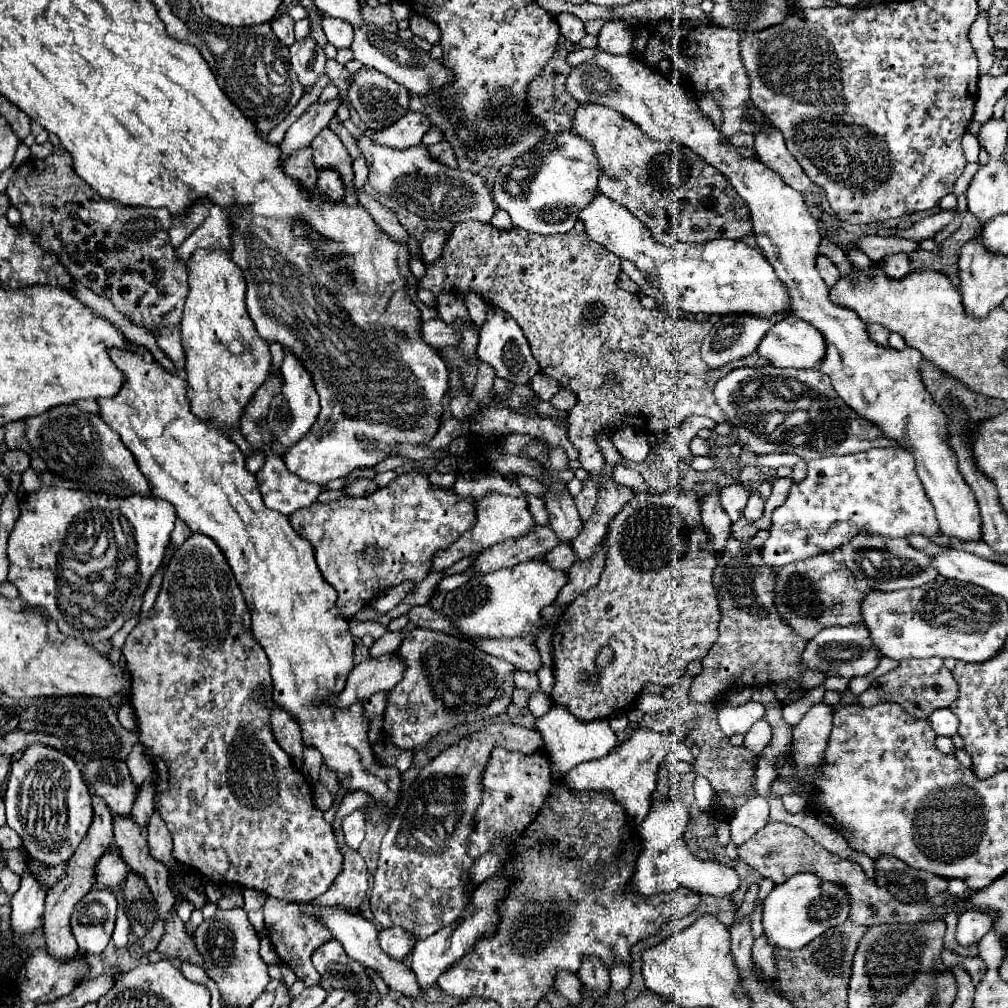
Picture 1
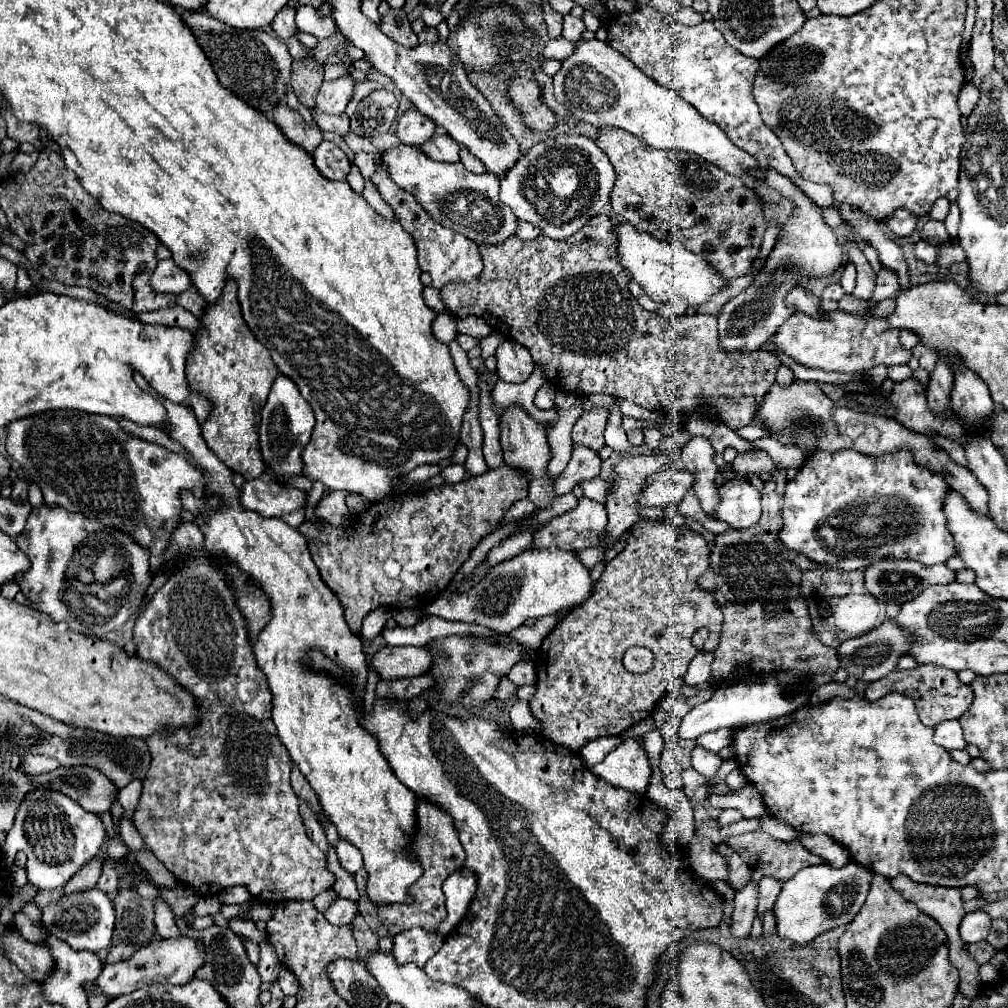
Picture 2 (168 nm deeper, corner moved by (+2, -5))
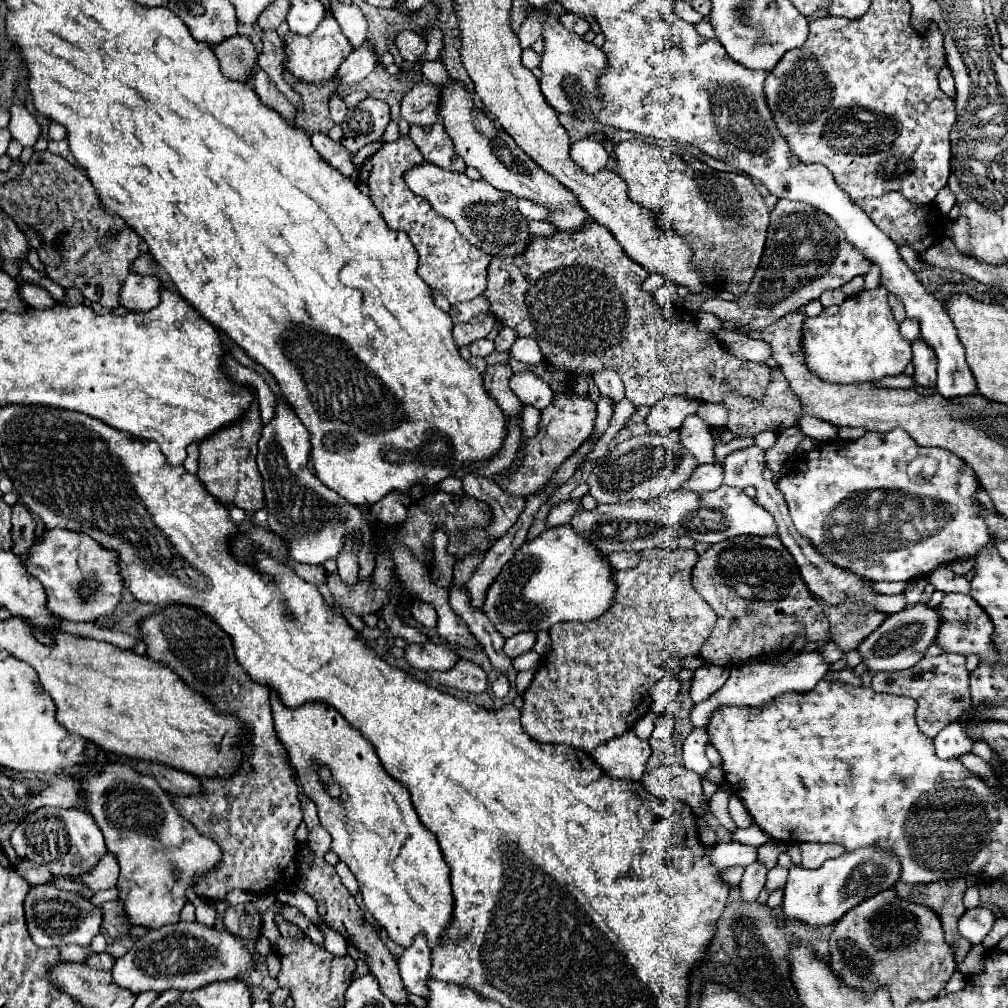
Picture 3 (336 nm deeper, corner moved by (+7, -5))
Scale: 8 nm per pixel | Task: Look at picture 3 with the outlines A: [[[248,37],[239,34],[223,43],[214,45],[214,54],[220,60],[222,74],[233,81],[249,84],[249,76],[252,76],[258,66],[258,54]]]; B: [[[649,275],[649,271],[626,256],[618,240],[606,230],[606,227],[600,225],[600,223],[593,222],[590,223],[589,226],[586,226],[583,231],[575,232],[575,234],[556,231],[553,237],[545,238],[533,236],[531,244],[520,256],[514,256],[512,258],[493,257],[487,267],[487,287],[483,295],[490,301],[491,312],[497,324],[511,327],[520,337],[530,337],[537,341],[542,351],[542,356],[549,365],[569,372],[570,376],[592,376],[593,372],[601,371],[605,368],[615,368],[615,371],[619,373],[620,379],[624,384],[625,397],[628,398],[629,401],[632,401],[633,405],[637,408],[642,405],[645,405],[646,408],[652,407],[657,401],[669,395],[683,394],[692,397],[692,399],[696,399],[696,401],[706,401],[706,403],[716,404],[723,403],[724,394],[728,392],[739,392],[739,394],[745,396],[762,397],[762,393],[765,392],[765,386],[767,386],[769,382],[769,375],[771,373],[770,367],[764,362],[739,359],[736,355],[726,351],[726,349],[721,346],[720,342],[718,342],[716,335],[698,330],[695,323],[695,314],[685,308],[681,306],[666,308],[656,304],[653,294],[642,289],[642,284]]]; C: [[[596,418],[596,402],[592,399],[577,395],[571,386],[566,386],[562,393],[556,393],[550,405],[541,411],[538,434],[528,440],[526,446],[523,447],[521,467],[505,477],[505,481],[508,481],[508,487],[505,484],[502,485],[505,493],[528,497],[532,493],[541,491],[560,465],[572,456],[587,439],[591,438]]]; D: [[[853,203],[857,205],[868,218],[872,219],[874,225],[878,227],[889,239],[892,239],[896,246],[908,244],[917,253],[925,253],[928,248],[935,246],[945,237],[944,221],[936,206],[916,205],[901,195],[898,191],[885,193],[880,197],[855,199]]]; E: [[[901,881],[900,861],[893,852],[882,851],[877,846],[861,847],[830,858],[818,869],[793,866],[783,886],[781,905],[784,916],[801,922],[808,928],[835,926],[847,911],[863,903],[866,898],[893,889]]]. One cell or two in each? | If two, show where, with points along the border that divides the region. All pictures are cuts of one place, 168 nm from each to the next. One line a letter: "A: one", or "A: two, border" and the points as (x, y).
A: one
B: one
C: one
D: one
E: one

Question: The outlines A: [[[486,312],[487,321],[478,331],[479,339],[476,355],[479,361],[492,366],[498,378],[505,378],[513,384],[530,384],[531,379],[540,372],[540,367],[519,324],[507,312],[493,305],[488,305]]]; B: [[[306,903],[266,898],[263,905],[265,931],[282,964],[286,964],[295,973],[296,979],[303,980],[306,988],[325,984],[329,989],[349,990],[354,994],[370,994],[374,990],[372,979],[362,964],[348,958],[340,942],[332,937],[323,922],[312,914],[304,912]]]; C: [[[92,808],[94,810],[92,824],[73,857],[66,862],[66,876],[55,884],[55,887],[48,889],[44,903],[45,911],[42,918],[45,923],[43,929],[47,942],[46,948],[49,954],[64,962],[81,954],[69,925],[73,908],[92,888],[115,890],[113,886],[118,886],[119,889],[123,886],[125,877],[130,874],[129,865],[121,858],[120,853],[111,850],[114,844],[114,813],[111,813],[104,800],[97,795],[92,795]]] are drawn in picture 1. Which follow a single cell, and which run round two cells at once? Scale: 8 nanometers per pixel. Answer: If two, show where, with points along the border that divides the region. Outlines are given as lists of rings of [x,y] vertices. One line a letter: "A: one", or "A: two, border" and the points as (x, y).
A: one
B: two, border (334, 939), (325, 941), (311, 955), (312, 965), (323, 981)
C: two, border (110, 850), (107, 850), (95, 864), (94, 886)

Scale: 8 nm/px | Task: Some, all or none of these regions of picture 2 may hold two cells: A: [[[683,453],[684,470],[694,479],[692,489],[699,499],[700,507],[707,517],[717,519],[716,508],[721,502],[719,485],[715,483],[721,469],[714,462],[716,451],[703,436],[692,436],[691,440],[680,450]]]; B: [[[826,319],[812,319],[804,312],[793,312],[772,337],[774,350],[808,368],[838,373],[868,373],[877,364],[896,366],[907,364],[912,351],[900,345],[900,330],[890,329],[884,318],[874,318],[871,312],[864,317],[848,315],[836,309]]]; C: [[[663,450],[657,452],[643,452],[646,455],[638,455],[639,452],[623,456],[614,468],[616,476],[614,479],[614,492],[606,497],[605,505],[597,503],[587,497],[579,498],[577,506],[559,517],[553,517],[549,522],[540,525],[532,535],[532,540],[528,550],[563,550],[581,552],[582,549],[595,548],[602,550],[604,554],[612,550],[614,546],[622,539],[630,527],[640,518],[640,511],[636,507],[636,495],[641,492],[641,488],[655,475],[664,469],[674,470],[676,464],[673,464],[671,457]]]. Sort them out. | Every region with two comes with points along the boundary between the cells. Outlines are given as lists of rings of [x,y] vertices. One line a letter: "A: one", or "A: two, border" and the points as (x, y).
A: one
B: one
C: two, border (605, 505), (604, 509), (607, 520), (597, 540), (598, 545)

